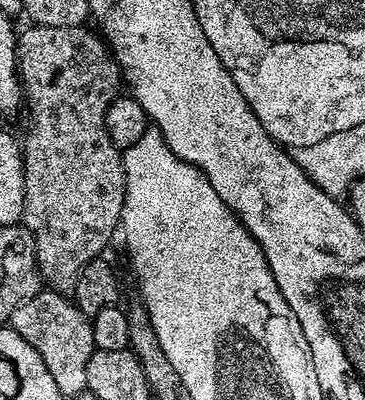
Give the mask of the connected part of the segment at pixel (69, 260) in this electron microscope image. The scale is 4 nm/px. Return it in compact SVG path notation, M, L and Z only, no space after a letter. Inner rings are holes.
M35 24L29 25L29 30L19 31L16 39L16 68L19 70L19 82L23 87L23 101L26 103L26 110L28 106L28 131L22 134L22 149L24 151L24 216L22 224L32 234L32 243L36 249L36 268L40 272L40 276L43 285L47 289L55 290L57 294L65 296L71 295L75 291L76 285L78 284L78 276L82 272L82 268L86 264L90 264L95 258L101 257L105 252L104 249L108 246L108 241L112 238L112 233L117 233L118 227L120 226L120 213L124 207L124 197L126 196L126 176L124 175L124 159L122 152L117 146L110 140L110 132L106 128L106 112L112 107L113 102L116 101L118 95L122 90L122 71L120 65L116 63L116 58L112 54L112 51L107 42L104 41L103 37L95 29L88 30L87 25L82 26L37 26Z

